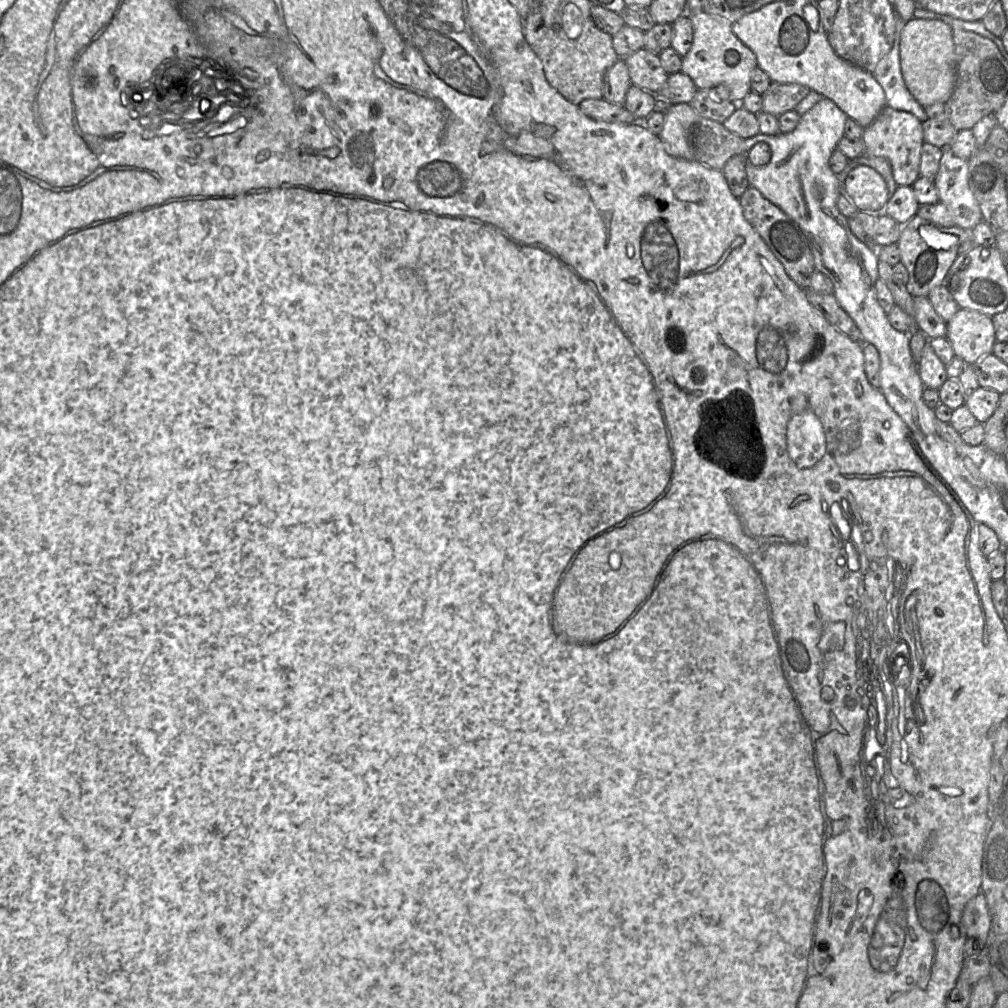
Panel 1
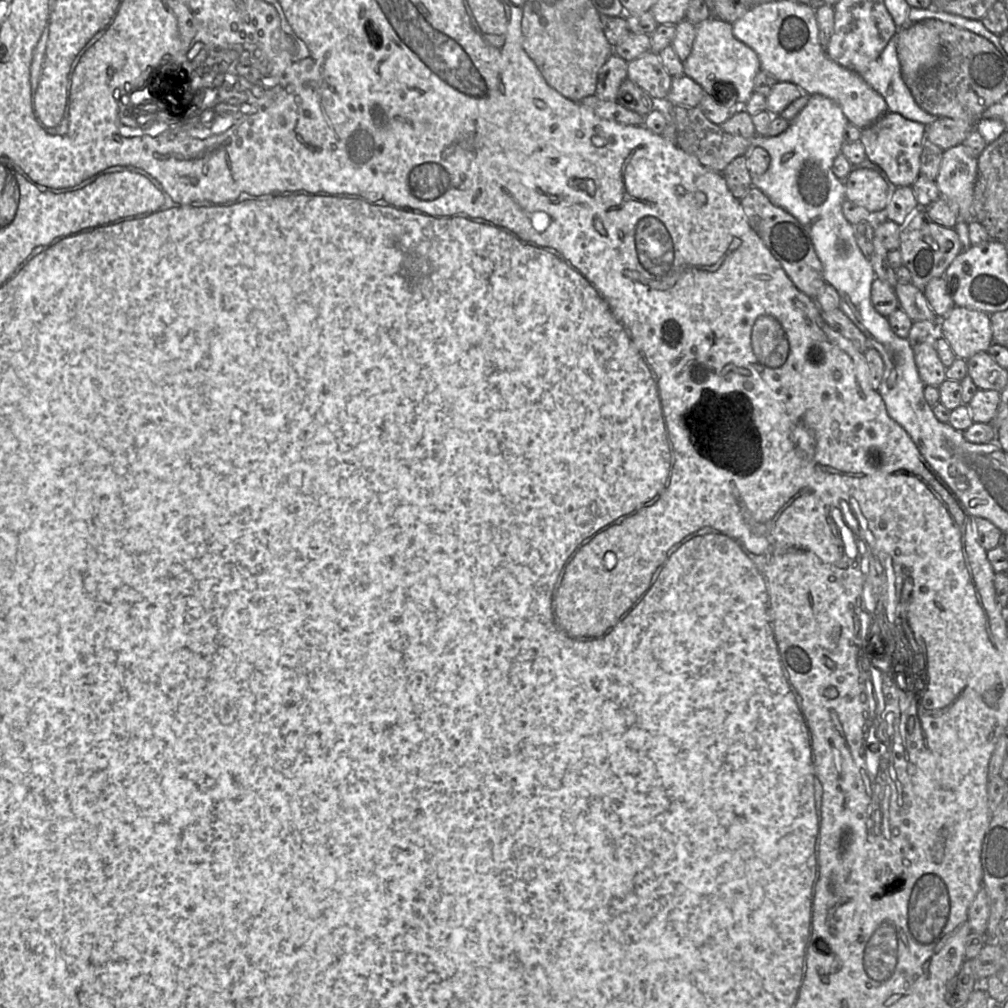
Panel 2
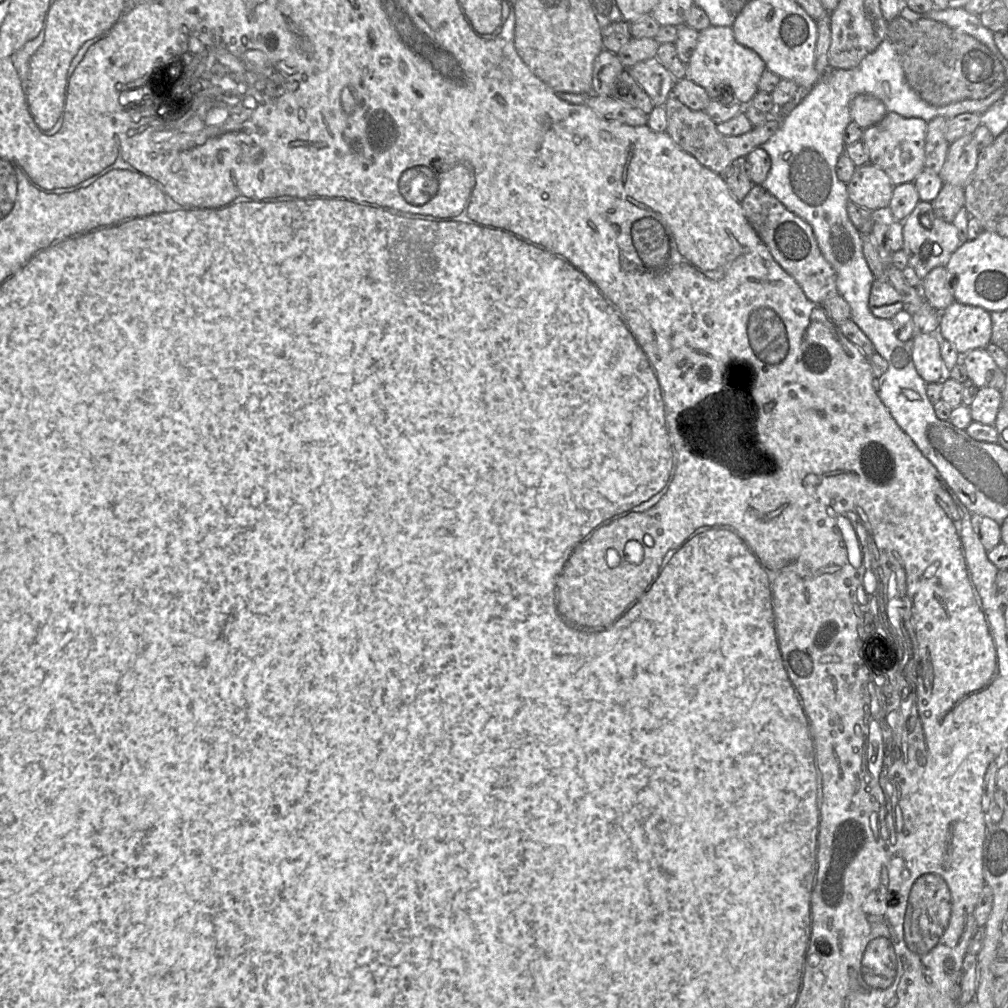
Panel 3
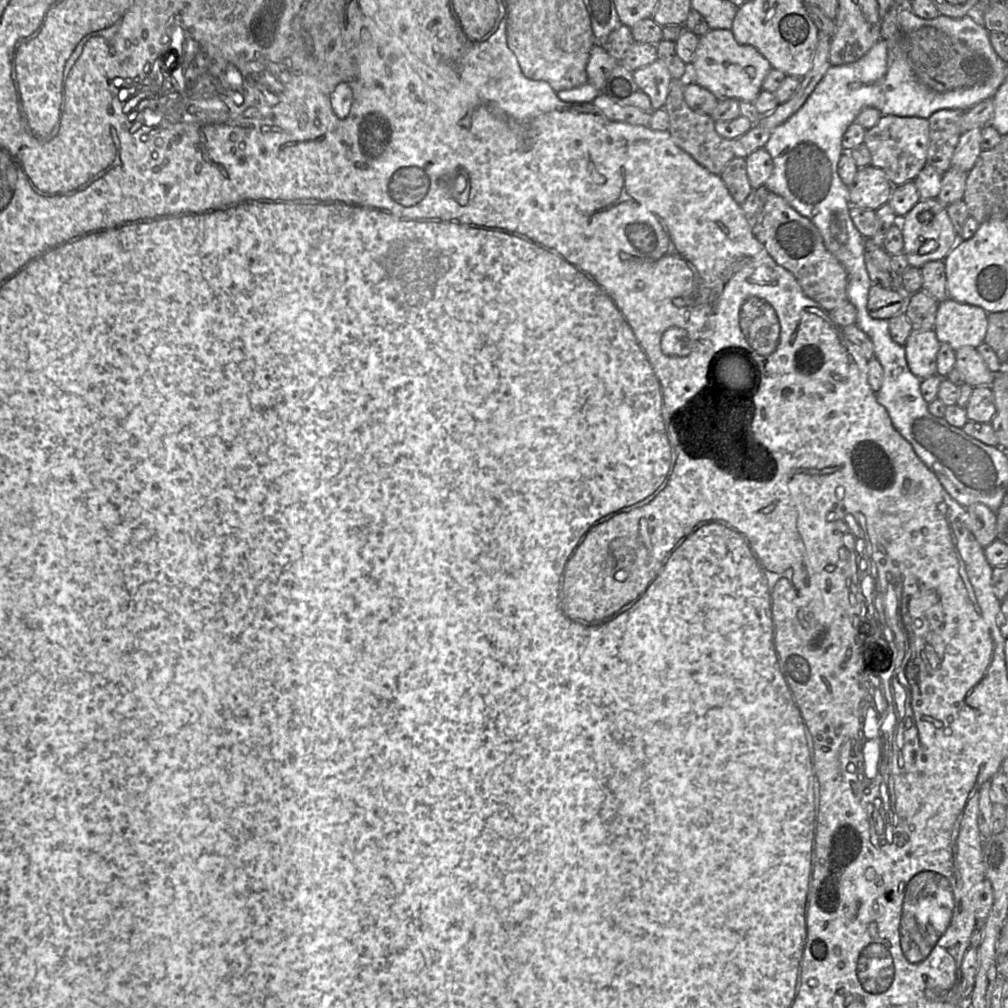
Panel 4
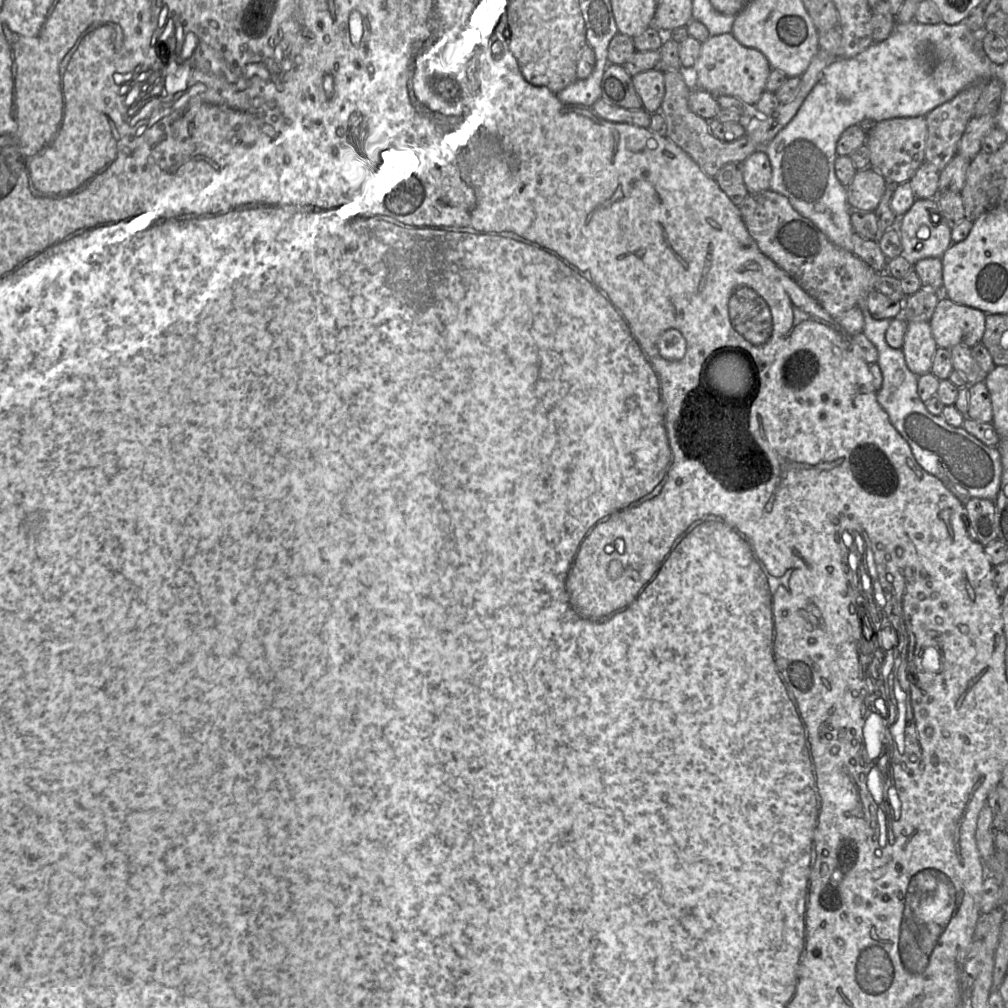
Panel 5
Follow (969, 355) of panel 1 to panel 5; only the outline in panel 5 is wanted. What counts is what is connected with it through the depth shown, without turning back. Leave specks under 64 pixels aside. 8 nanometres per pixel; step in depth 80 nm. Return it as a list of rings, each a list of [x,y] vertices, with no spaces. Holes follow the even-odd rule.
[[[941,295],[929,323],[939,348],[952,349],[957,345],[972,348],[981,343],[985,317],[982,310],[957,304]]]

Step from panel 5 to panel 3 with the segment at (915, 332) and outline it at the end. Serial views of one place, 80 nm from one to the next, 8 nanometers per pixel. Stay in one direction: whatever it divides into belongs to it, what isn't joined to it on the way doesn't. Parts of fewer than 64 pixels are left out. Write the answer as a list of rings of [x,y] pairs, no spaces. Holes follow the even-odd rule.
[[[938,334],[916,335],[911,340],[912,359],[919,376],[926,383],[940,382],[946,377],[940,354]]]

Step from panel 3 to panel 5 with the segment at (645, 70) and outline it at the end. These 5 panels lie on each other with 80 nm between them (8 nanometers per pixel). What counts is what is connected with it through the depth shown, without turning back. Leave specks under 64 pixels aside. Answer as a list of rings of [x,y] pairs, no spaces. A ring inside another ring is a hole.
[[[659,67],[632,76],[632,83],[640,97],[643,109],[650,114],[660,111],[664,96],[664,71]]]

